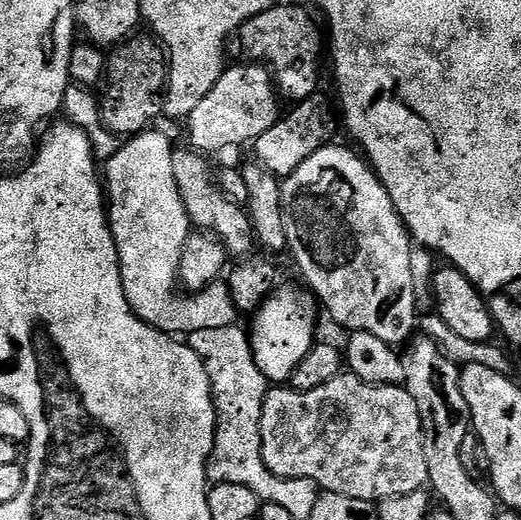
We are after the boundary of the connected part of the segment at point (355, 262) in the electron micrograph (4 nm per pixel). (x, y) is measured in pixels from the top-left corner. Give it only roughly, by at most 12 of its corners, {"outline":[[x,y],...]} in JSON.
{"outline":[[367,158],[283,180],[290,255],[345,332],[418,331],[414,240]]}

